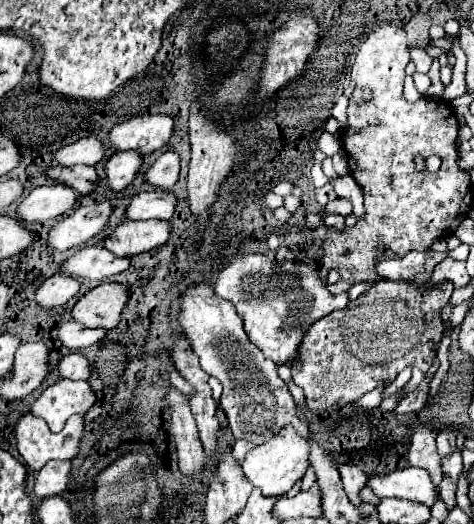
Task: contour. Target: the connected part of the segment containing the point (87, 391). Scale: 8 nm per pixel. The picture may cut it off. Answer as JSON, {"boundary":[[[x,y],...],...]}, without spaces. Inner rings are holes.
{"boundary":[[[60,378],[56,384],[42,390],[42,394],[34,400],[30,414],[44,418],[52,432],[60,432],[72,414],[88,412],[94,402],[96,396],[88,382]]]}

